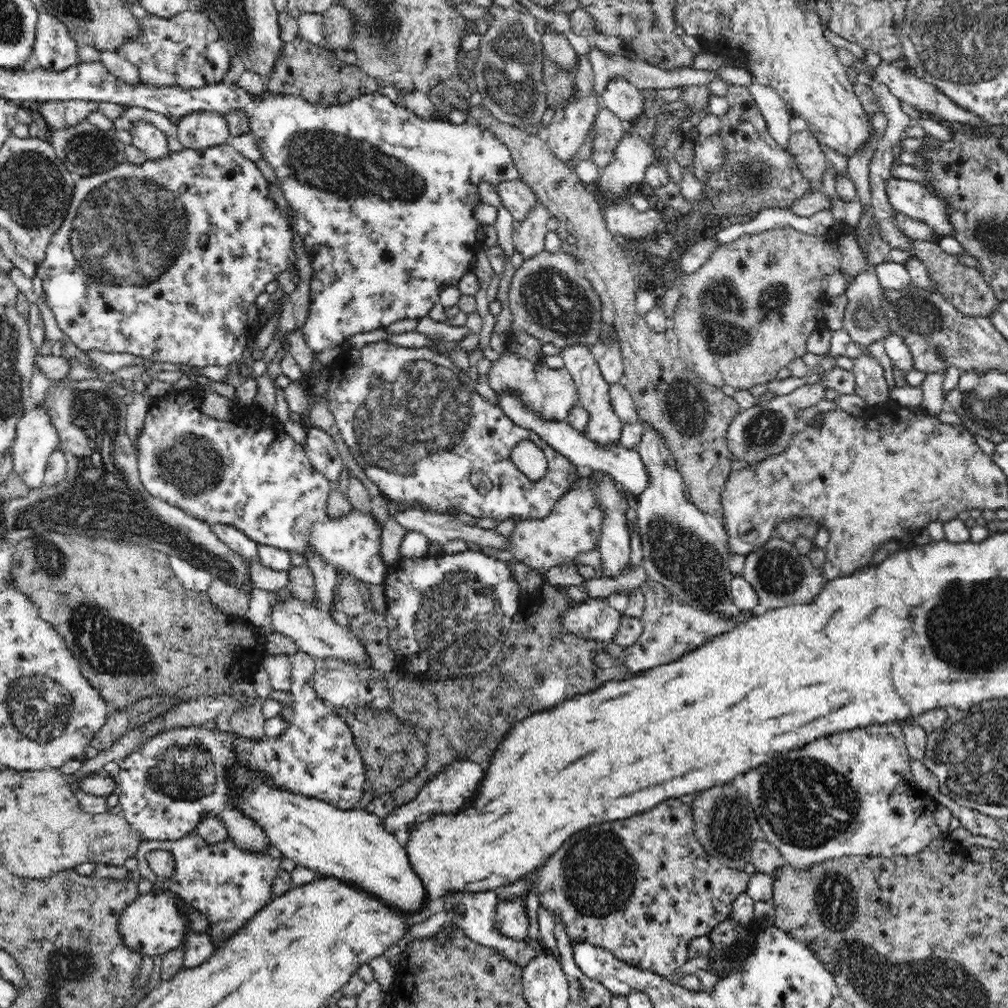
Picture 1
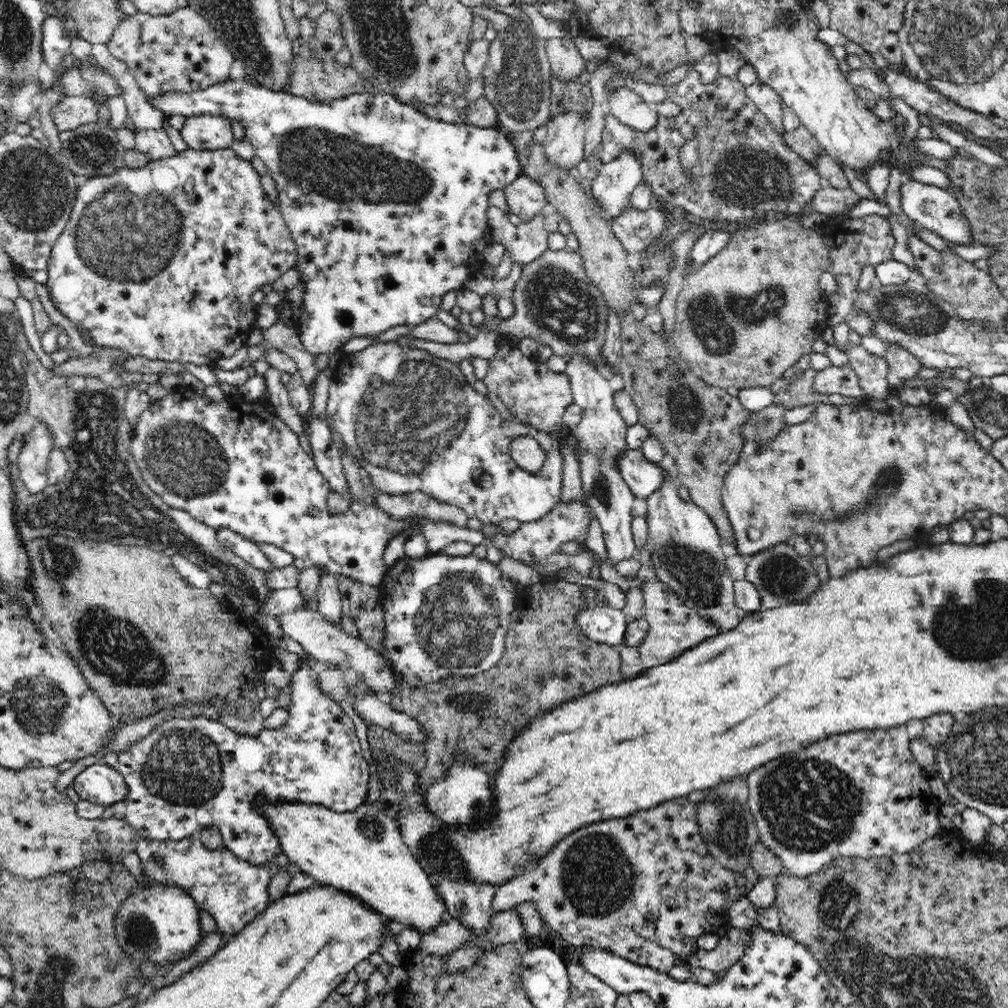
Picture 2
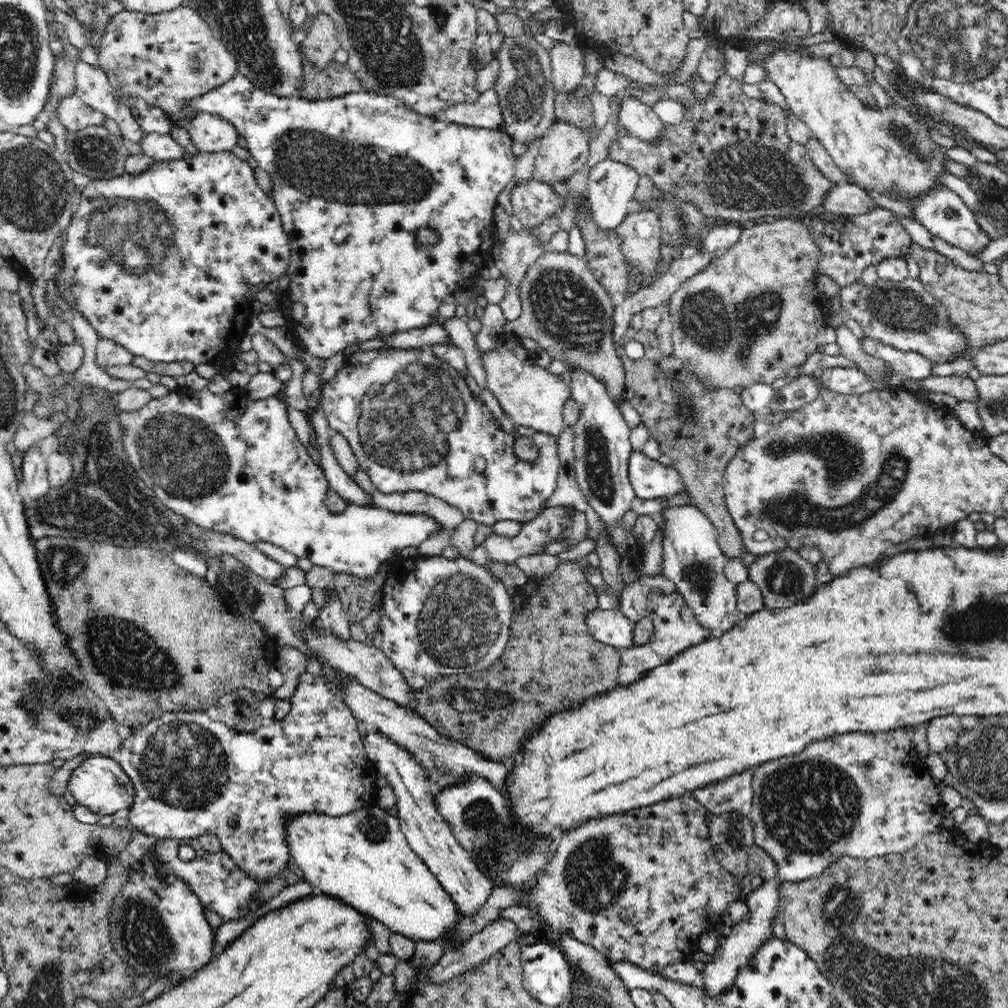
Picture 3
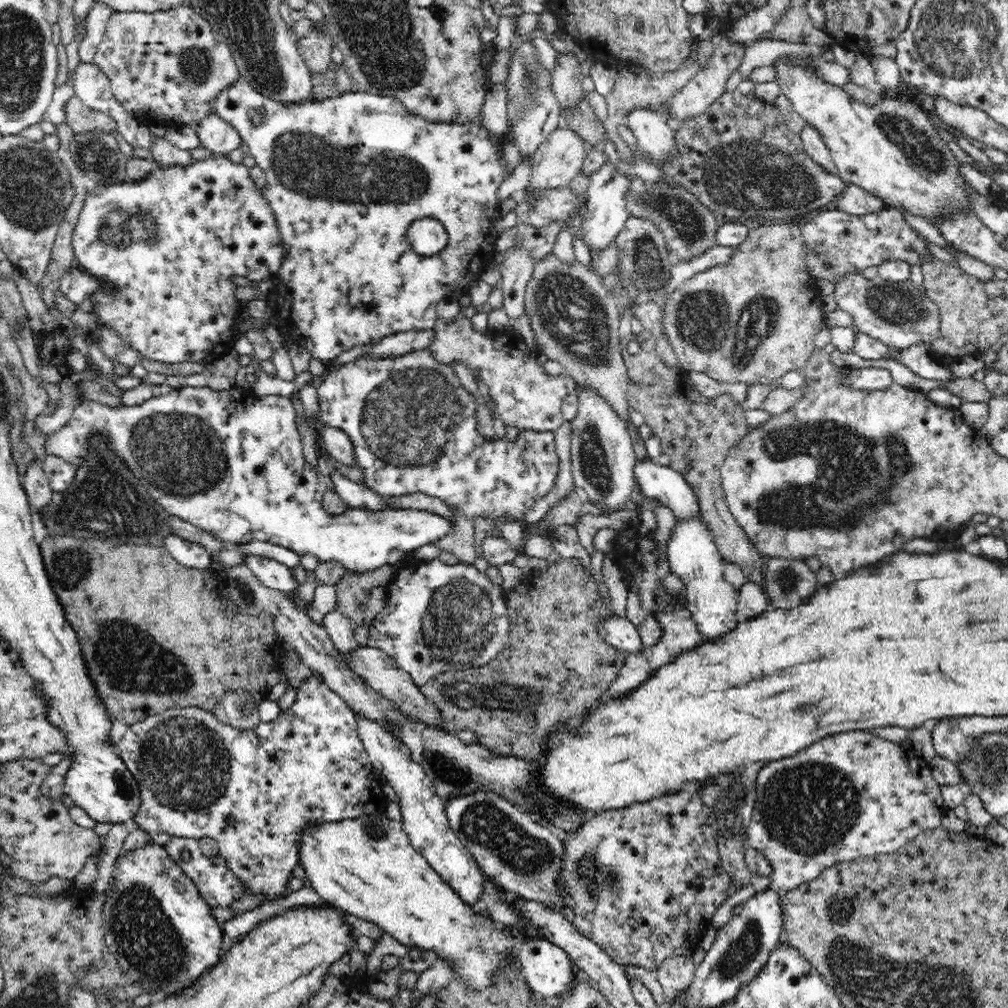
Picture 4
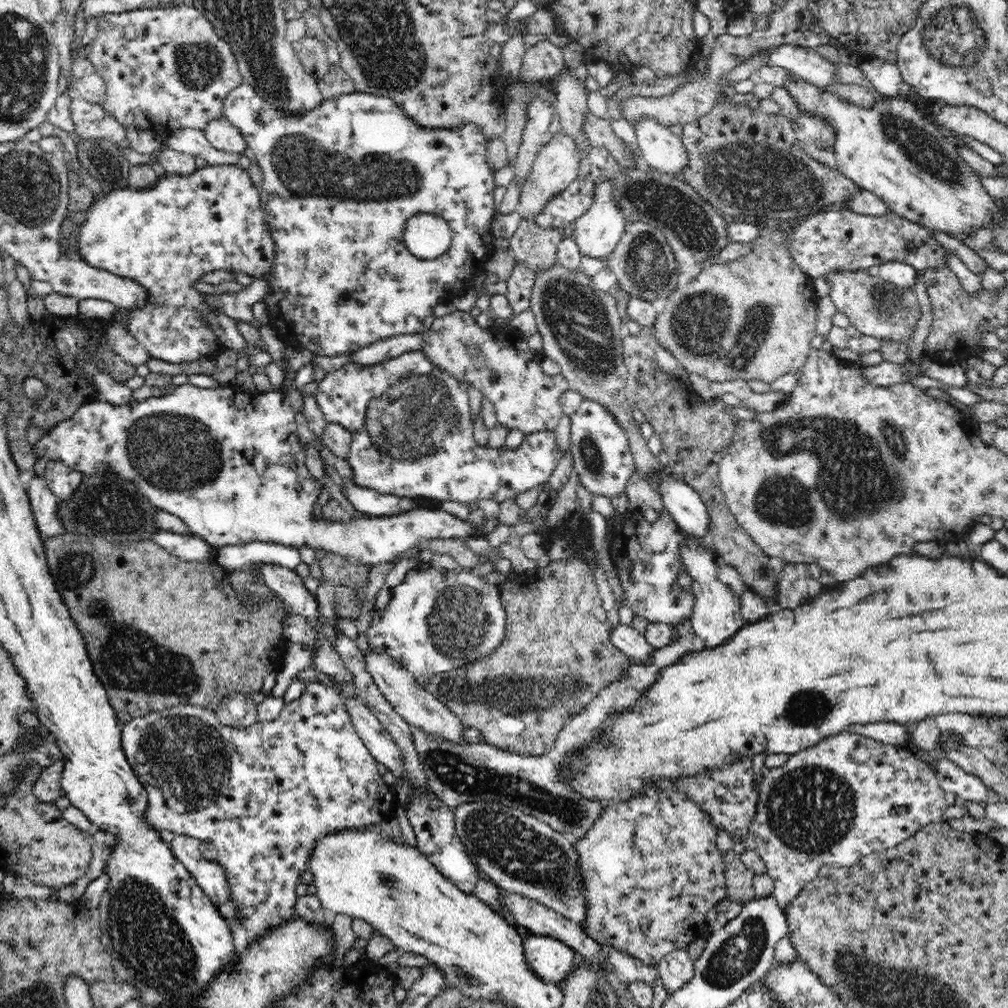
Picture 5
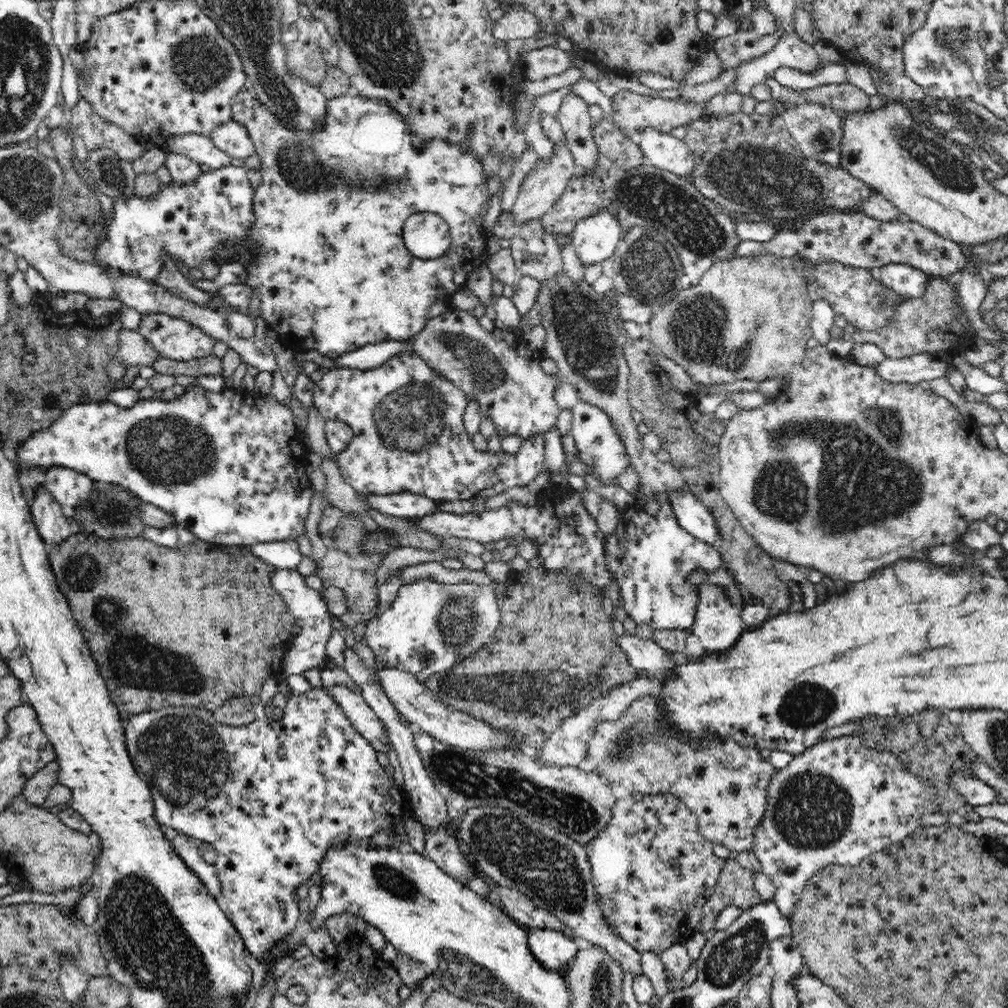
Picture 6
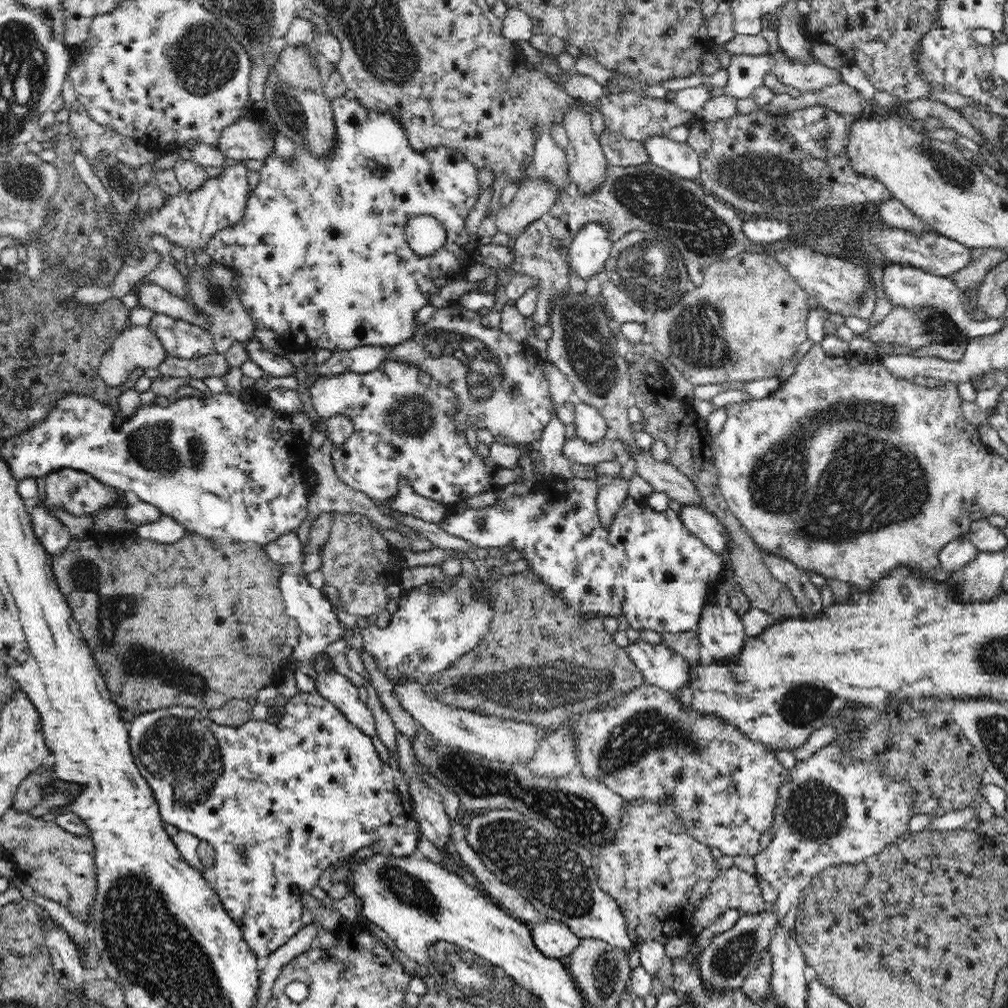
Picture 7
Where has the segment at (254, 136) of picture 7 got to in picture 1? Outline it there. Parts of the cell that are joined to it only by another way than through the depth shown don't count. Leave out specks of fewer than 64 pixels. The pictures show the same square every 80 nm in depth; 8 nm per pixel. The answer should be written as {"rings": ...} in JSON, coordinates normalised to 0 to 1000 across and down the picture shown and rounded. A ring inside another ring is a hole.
{"rings":[[[192,111],[176,121],[177,140],[184,147],[197,150],[227,141],[227,126],[216,111]]]}

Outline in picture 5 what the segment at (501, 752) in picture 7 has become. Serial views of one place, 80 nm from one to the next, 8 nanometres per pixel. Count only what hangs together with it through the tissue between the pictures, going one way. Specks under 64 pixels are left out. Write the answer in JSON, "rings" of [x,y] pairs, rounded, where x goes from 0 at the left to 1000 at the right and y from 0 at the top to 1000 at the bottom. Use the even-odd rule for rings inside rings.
{"rings":[[[365,647],[365,649],[362,649],[362,662],[364,667],[366,668],[366,670],[371,674],[371,677],[373,678],[373,681],[375,682],[376,688],[388,698],[388,700],[392,703],[392,706],[399,711],[399,713],[401,713],[401,715],[409,720],[409,721],[415,721],[418,723],[421,723],[421,725],[423,725],[424,727],[433,729],[434,731],[438,731],[444,735],[448,735],[449,737],[462,737],[460,735],[459,729],[458,729],[458,725],[461,722],[466,722],[466,721],[462,721],[462,719],[458,719],[458,715],[456,715],[456,713],[454,713],[454,711],[452,711],[452,709],[450,709],[450,707],[448,707],[448,705],[446,705],[446,703],[442,702],[442,699],[435,694],[427,686],[425,686],[422,682],[422,680],[418,680],[412,673],[411,670],[409,668],[406,668],[403,664],[399,663],[395,658],[391,657],[391,654],[387,653],[385,650],[383,649],[375,649],[375,647]]]}

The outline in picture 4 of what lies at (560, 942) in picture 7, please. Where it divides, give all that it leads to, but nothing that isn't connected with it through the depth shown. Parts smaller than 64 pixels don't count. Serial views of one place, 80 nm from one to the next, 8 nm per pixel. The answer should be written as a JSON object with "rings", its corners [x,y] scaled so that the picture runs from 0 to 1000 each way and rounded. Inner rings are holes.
{"rings":[[[538,929],[524,933],[514,940],[516,968],[538,988],[558,988],[558,982],[571,966],[561,942]]]}

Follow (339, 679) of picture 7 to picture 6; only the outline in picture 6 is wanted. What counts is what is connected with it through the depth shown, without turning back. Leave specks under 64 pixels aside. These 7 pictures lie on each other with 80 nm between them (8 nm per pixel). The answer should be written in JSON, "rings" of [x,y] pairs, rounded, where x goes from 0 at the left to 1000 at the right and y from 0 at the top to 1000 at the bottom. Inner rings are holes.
{"rings":[[[339,680],[320,682],[320,685],[331,692],[344,714],[370,739],[373,746],[383,748],[387,744],[385,740],[387,733],[382,722],[356,687]]]}

